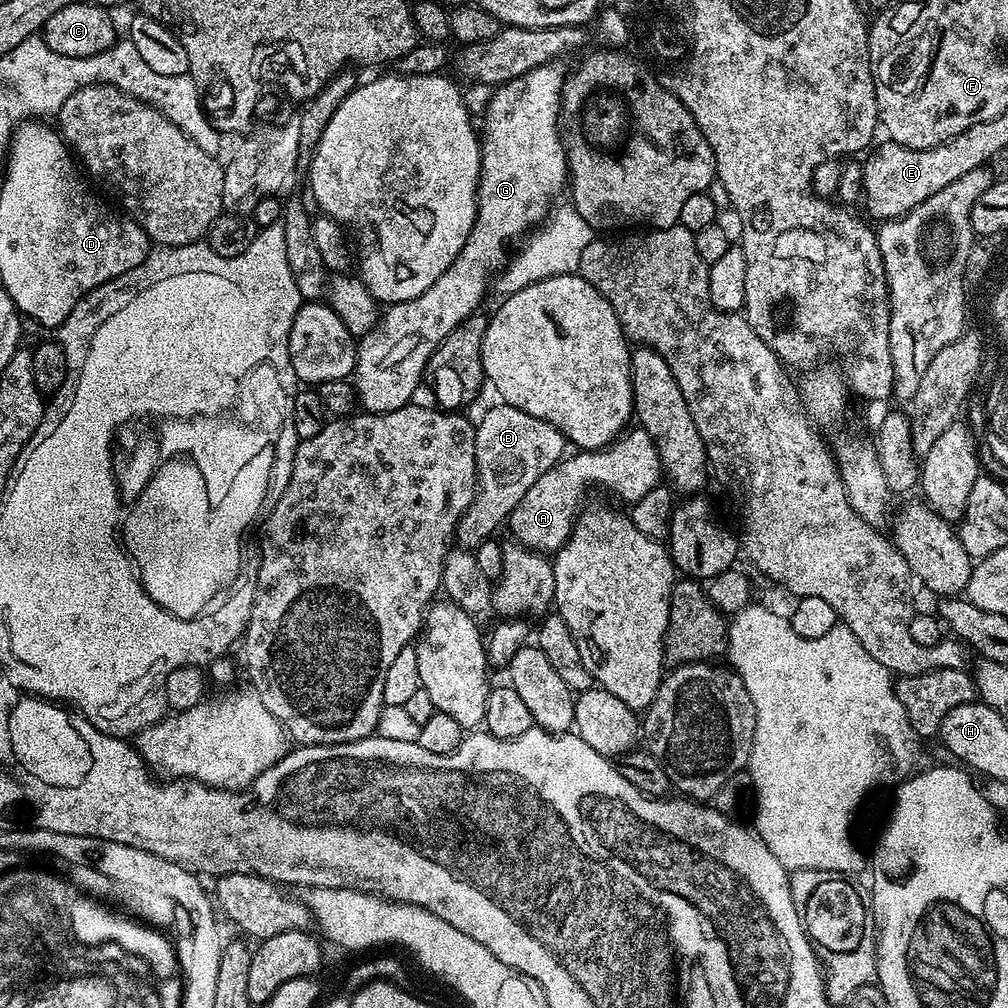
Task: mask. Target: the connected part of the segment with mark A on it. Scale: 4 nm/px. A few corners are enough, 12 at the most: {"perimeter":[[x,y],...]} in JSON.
{"perimeter":[[639,426],[565,455],[508,516],[523,548],[554,554],[588,488],[632,506],[662,480]]}

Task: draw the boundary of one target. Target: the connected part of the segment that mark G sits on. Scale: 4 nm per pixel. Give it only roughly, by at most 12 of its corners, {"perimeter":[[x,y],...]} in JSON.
{"perimeter":[[566,72],[495,89],[476,221],[417,300],[359,337],[365,413],[405,408],[570,180]]}

